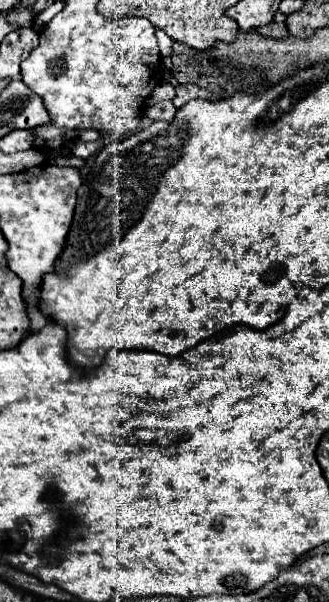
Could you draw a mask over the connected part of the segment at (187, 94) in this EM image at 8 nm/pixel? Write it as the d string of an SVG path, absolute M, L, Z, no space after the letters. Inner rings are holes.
M178 85L176 87L176 97L172 99L172 103L176 107L182 107L192 99L208 99L208 97L210 97L210 93L206 89L200 89L196 85Z

